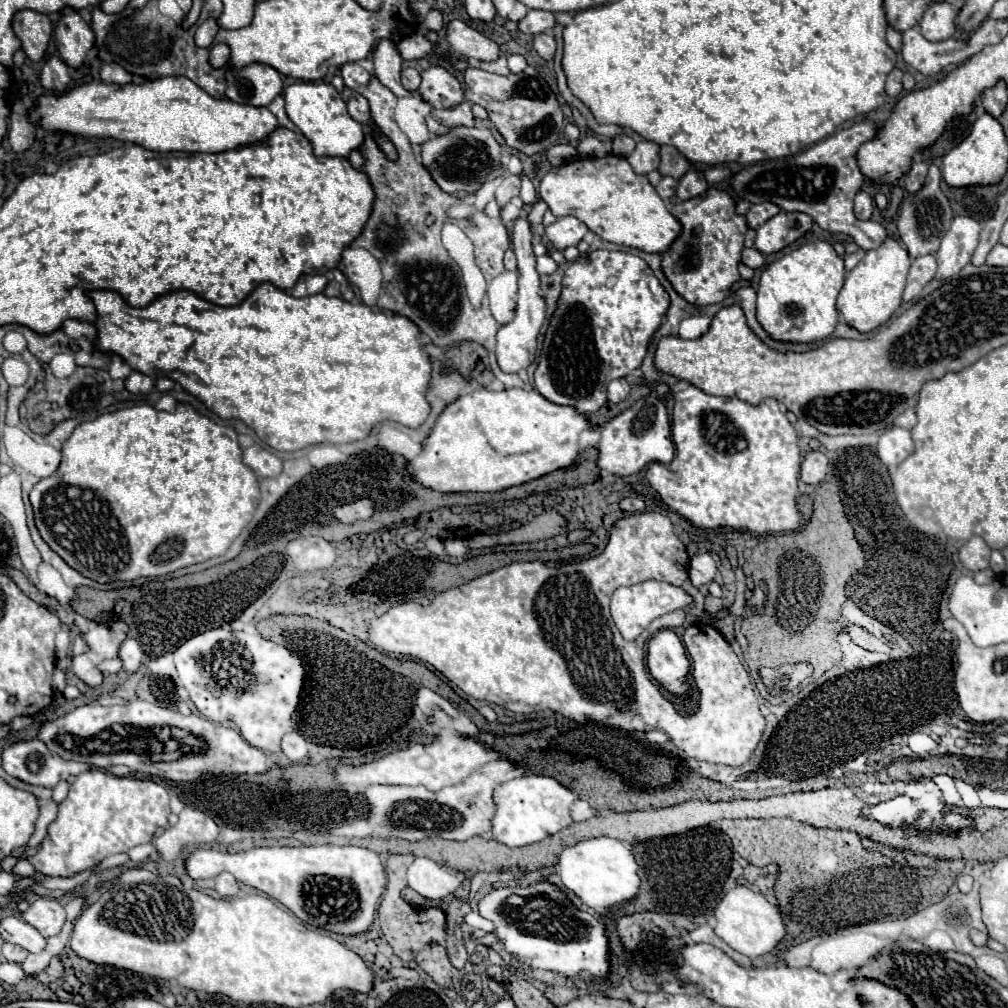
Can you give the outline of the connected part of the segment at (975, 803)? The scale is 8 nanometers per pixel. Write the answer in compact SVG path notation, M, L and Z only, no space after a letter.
M956 780L956 788L958 788L960 796L962 796L964 806L968 806L968 808L978 808L978 806L982 806L982 804L980 804L980 798L978 798L978 794L976 794L976 790L974 790L970 784Z

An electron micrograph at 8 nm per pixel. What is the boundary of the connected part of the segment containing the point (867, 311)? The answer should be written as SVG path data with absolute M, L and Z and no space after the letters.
M886 238L884 244L880 244L880 248L866 252L864 260L860 260L856 264L856 268L846 276L846 282L838 294L836 308L842 316L842 320L850 328L854 328L862 334L872 332L874 328L888 322L888 318L902 304L900 296L904 292L908 268L910 268L908 252L902 248L900 242L896 242L892 238Z

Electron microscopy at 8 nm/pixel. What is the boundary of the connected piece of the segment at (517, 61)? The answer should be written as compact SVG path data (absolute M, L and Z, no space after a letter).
M512 54L512 56L508 58L508 68L510 68L512 74L520 74L520 72L524 72L526 66L528 66L528 64L526 64L526 58L520 56L520 54Z

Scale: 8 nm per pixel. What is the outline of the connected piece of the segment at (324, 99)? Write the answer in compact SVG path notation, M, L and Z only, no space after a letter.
M296 82L284 90L286 114L296 128L312 142L316 156L344 156L360 148L364 140L362 126L350 118L346 102L332 84L326 82Z

